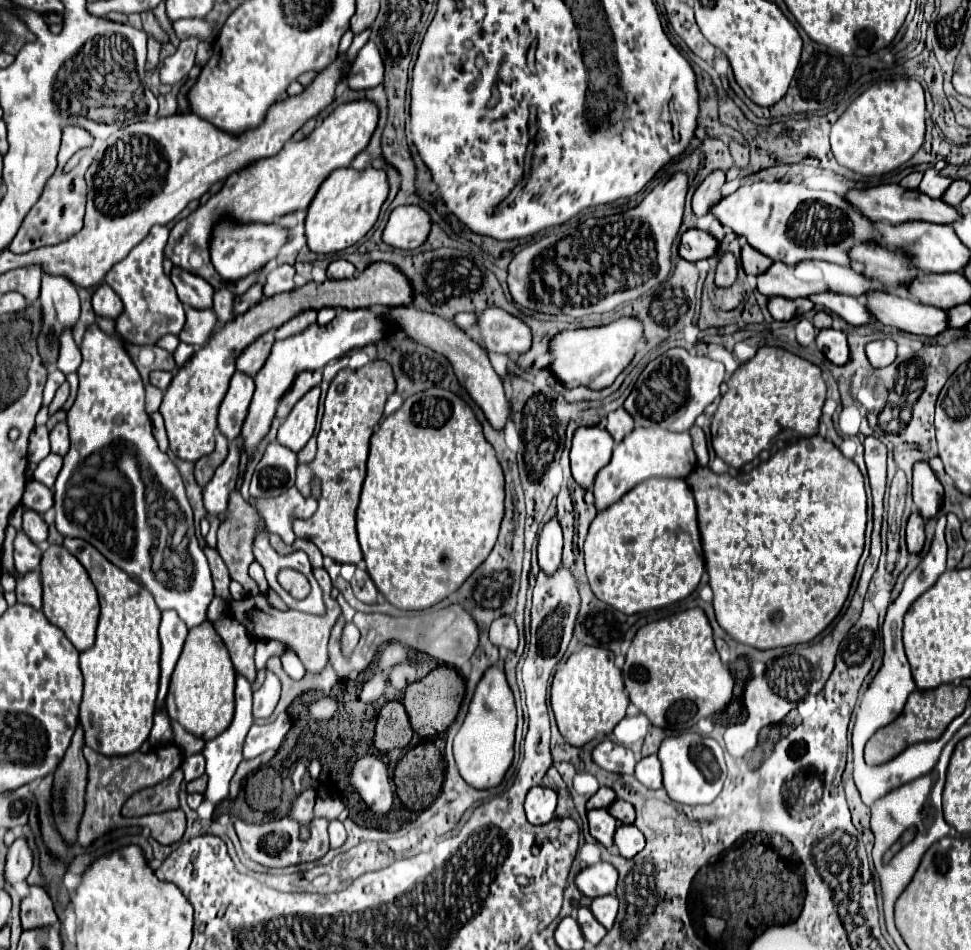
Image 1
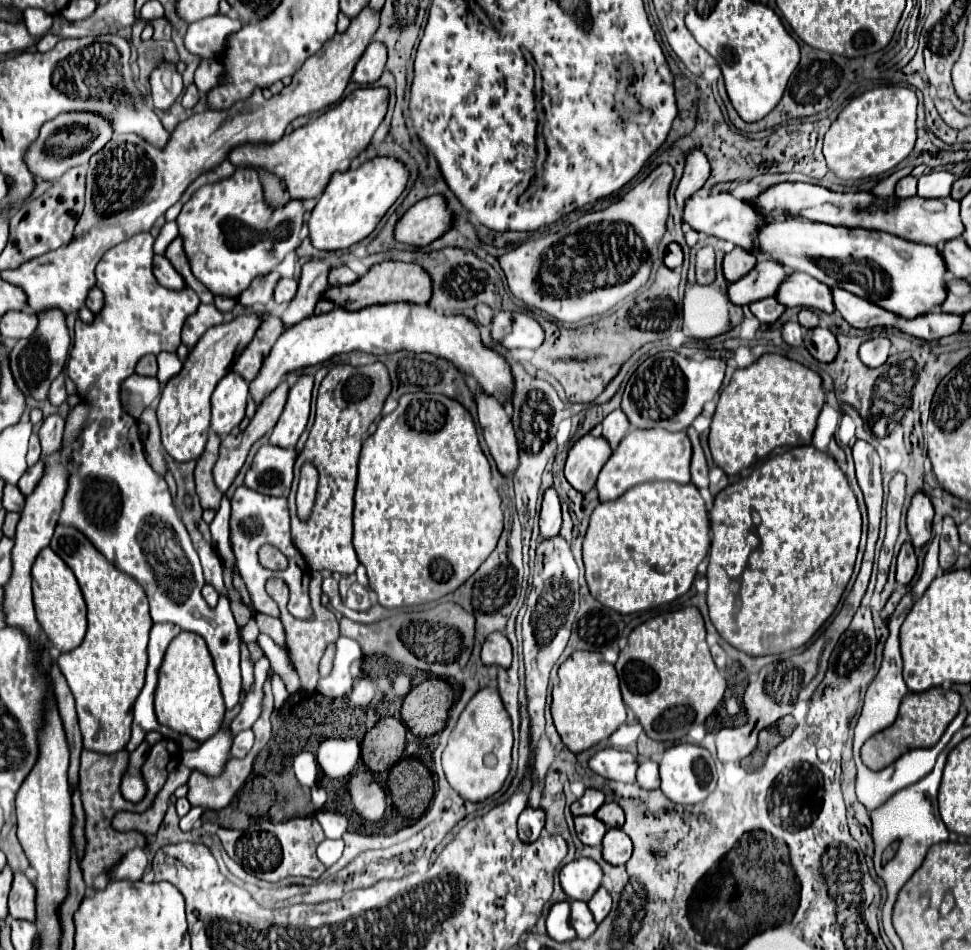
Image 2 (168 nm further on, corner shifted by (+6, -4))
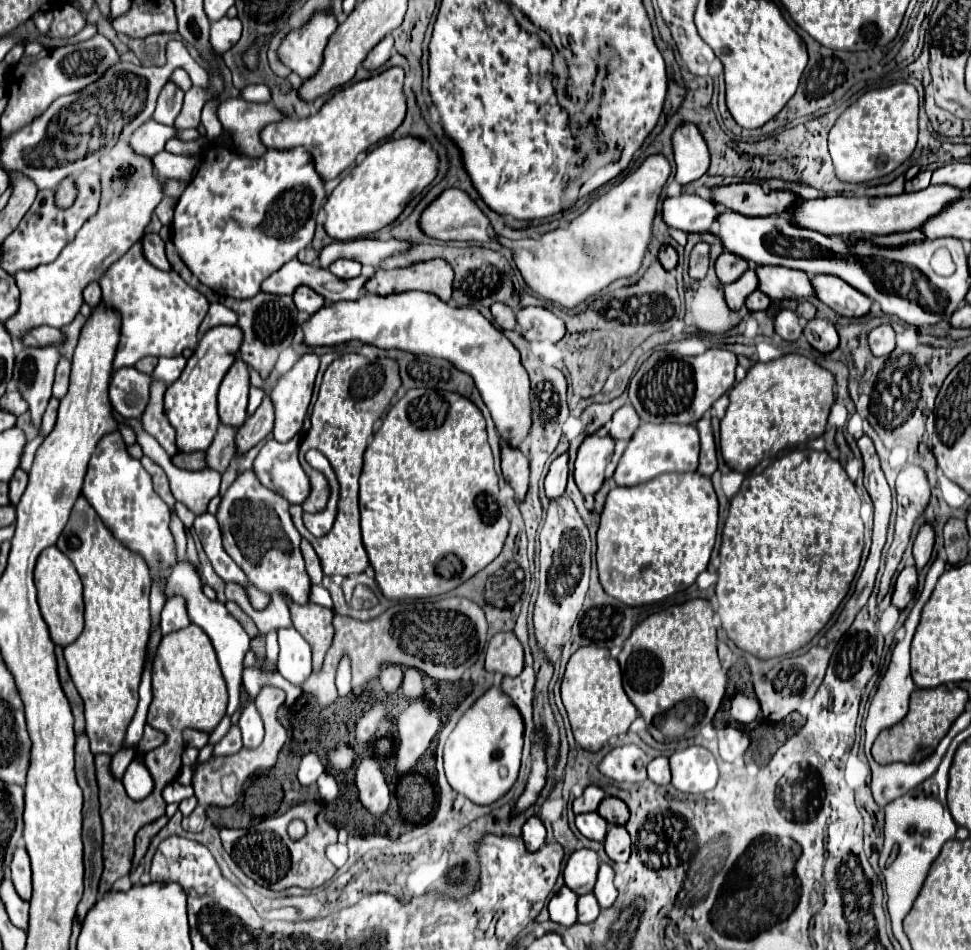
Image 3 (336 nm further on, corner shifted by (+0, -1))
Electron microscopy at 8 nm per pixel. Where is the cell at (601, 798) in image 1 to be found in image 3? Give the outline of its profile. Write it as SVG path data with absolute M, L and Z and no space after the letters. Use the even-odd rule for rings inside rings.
M593 785L587 787L587 789L583 791L583 795L573 801L573 811L575 811L575 815L597 811L599 803L603 801L603 797L605 797L605 793L603 793L599 787L593 787Z

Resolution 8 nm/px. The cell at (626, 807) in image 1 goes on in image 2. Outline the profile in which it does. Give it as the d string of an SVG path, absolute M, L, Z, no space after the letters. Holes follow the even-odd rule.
M609 802L609 804L601 806L601 810L597 810L595 816L597 816L605 826L609 826L609 828L621 828L623 822L625 822L625 814L623 814L621 806L615 804L615 802Z

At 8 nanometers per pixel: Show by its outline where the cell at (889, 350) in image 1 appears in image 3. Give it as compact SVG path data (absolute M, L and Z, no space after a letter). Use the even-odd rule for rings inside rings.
M879 325L869 333L871 353L877 357L887 357L895 349L895 331L891 325Z

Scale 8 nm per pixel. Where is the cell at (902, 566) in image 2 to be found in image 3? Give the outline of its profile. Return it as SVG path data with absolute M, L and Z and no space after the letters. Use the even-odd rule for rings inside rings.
M905 567L905 569L899 573L899 577L897 577L891 603L893 603L899 611L903 611L903 609L911 603L915 591L917 591L917 569L915 569L915 567Z

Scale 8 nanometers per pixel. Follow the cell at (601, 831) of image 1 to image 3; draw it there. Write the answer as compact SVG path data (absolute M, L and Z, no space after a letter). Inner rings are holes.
M597 813L577 815L575 823L577 823L577 829L581 831L581 835L585 835L587 839L593 839L593 841L603 841L605 833L607 833L607 827L609 827L609 823L599 819Z

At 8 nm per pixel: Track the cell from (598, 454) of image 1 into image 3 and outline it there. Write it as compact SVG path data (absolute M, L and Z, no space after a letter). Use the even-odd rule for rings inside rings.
M589 435L581 443L575 459L575 483L585 497L595 495L601 489L605 467L613 457L613 447L615 441L609 435Z

